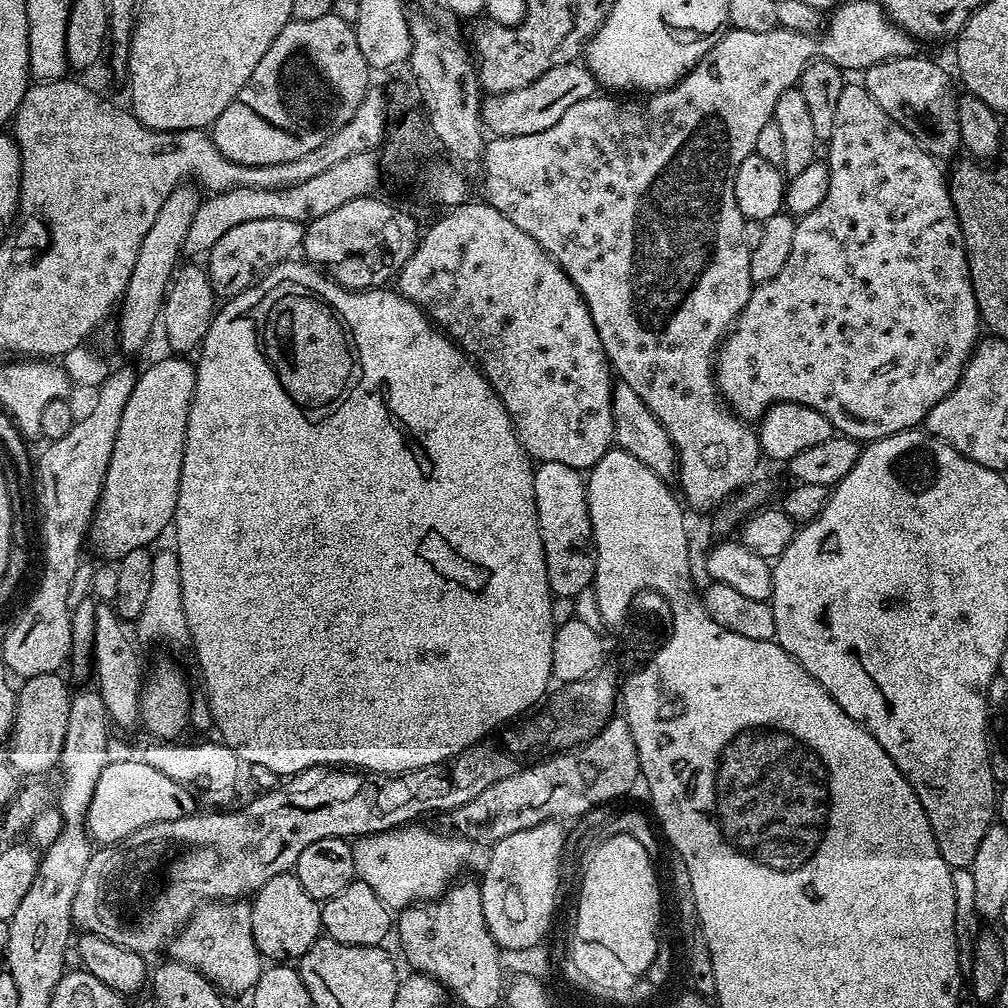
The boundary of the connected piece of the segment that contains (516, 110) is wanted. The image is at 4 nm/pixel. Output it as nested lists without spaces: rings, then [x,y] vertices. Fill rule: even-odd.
[[[583,63],[554,66],[546,70],[542,78],[530,82],[530,86],[489,95],[480,105],[480,120],[493,137],[538,134],[538,130],[554,126],[554,122],[558,122],[558,118],[562,118],[570,106],[597,95],[597,92],[596,79]]]

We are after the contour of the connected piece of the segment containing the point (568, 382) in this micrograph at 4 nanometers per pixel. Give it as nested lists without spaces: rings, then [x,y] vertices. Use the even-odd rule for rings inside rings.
[[[465,202],[455,205],[441,220],[436,220],[420,237],[414,254],[402,266],[398,277],[398,291],[401,296],[411,300],[413,304],[425,312],[433,324],[439,326],[450,337],[452,343],[459,346],[463,352],[478,365],[490,386],[498,394],[498,398],[506,406],[508,417],[512,419],[512,429],[516,431],[518,442],[533,461],[545,464],[546,462],[562,462],[562,466],[570,466],[577,470],[591,470],[600,459],[613,447],[614,418],[612,417],[612,385],[614,373],[608,356],[602,346],[602,338],[598,338],[598,330],[594,326],[594,318],[590,318],[590,310],[582,298],[582,294],[574,286],[574,282],[563,272],[550,253],[542,250],[526,230],[518,230],[506,214],[494,210],[486,202],[472,204]]]

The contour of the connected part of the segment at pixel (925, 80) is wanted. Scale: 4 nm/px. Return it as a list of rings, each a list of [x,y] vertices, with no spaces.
[[[920,55],[896,56],[893,60],[883,60],[863,69],[862,83],[864,89],[870,94],[870,98],[874,98],[874,102],[878,102],[878,106],[882,106],[882,110],[886,110],[886,114],[890,114],[894,122],[898,122],[898,126],[906,129],[929,154],[936,157],[937,161],[945,162],[944,160],[950,159],[955,152],[961,151],[958,110],[956,109],[958,96],[957,93],[952,93],[952,84],[948,81],[943,66]]]

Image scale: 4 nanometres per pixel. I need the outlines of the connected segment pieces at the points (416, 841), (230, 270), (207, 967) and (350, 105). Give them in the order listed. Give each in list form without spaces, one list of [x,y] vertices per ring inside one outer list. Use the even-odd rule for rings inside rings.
[[[409,822],[388,832],[374,832],[371,836],[359,837],[352,844],[357,877],[366,882],[374,894],[378,894],[389,910],[403,910],[411,904],[436,900],[452,887],[457,877],[467,873],[464,871],[471,864],[481,863],[481,845],[455,834],[443,836],[422,825],[420,822]]]
[[[258,218],[254,222],[242,222],[242,226],[234,226],[234,230],[226,230],[206,253],[206,271],[217,297],[231,298],[245,292],[271,268],[284,263],[295,253],[292,252],[295,248],[297,251],[303,245],[304,230],[305,225],[290,222],[290,218]]]
[[[243,899],[212,902],[205,907],[197,908],[196,913],[188,919],[187,924],[172,937],[171,948],[171,959],[175,963],[185,964],[190,968],[199,968],[200,973],[221,993],[244,992],[244,994],[248,994],[260,980],[262,957],[252,933],[252,905]]]
[[[331,14],[309,20],[291,19],[286,26],[282,26],[282,34],[270,42],[270,50],[262,54],[262,62],[254,66],[254,74],[248,84],[242,86],[236,101],[226,106],[226,110],[222,110],[222,114],[218,114],[211,124],[212,142],[223,156],[235,164],[246,166],[270,166],[302,158],[302,154],[318,150],[318,146],[322,146],[330,134],[342,130],[342,126],[354,118],[354,110],[358,110],[370,87],[368,75],[370,69],[366,58],[362,58],[362,50],[358,50],[358,38],[353,25]],[[264,116],[280,116],[280,124]]]

